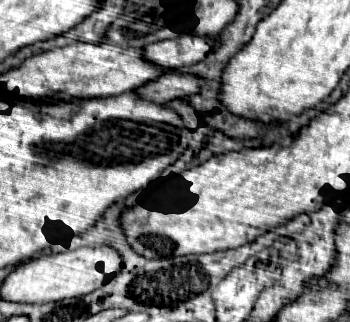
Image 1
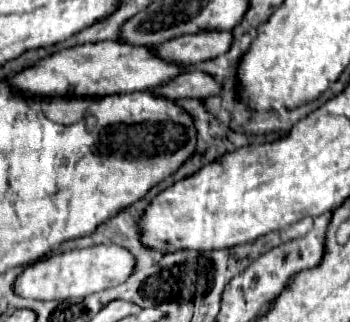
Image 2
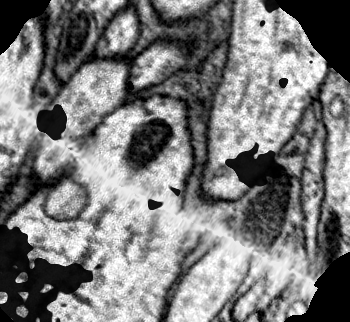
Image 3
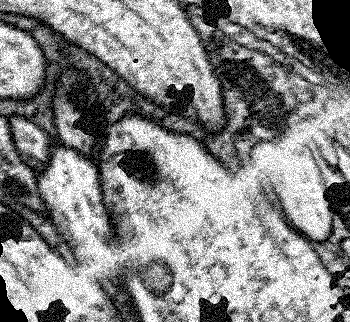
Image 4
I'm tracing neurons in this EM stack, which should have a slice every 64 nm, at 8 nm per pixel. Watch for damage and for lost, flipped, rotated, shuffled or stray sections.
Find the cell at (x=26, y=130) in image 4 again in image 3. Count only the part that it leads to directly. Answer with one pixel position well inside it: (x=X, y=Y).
(x=123, y=31)

